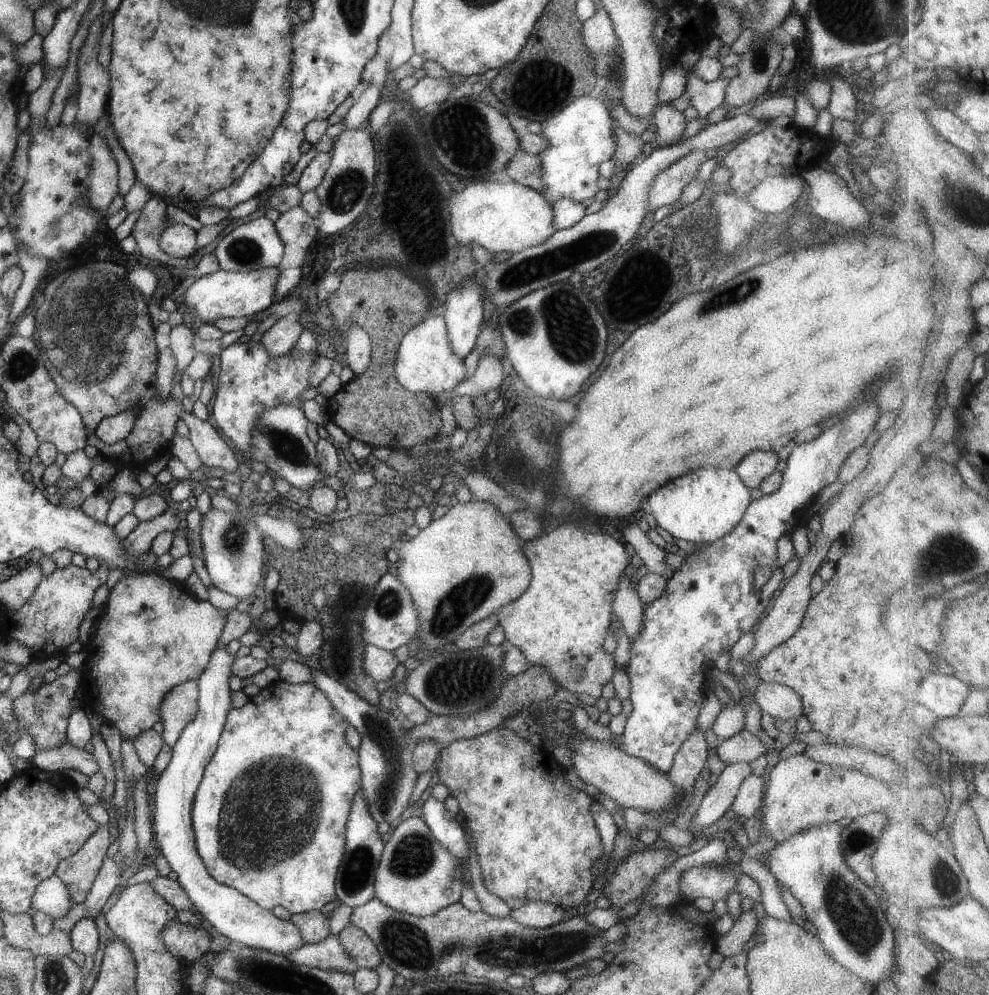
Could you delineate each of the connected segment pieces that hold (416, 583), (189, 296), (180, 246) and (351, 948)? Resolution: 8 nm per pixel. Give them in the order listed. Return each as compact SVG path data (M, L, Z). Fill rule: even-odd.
M471 498L463 502L457 500L441 517L431 519L414 538L404 538L397 546L396 577L409 591L418 614L418 631L414 639L419 638L427 648L443 648L449 644L449 649L452 649L454 640L467 627L519 598L530 581L530 566L518 536L508 519L501 516L493 504L485 501Z
M277 267L271 268L258 268L249 272L231 272L219 269L213 274L201 275L190 286L185 289L185 304L186 307L193 309L195 317L203 323L212 323L213 320L223 317L240 317L252 316L257 312L265 310L273 303L272 297L274 296L274 288L279 274Z
M175 223L165 227L160 234L158 245L173 258L187 258L196 252L196 232L186 225Z
M347 923L337 935L344 951L359 969L375 969L382 963L377 947L360 928Z

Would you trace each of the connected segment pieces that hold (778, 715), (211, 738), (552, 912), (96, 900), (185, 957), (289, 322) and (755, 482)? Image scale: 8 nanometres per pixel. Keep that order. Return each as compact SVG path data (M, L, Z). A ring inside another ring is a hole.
M759 680L754 686L752 699L761 714L769 714L774 720L787 720L803 715L800 696L788 686Z
M226 645L216 647L196 680L198 711L181 731L177 742L172 746L170 761L153 784L155 793L152 832L155 833L158 852L165 857L169 868L177 874L176 881L182 891L189 897L200 916L213 926L215 932L223 934L233 942L285 956L304 945L297 925L289 919L276 918L271 911L262 909L234 888L213 880L197 854L194 843L190 812L204 766L215 752L226 714L232 707L228 680L232 675L230 666L233 661L234 657L227 652Z
M525 901L519 908L510 909L508 915L523 926L542 929L563 920L563 907L539 901Z
M105 857L102 860L102 865L93 879L90 891L84 898L83 904L87 907L88 912L85 918L97 916L114 888L121 884L119 867L120 863L115 858Z
M178 920L167 923L160 932L165 948L183 966L189 966L199 955L209 950L209 934L202 928Z
M293 312L277 319L260 339L268 355L276 357L288 353L303 330L303 321L304 318Z
M750 452L734 466L733 470L751 492L758 489L759 483L774 471L778 459L775 453Z

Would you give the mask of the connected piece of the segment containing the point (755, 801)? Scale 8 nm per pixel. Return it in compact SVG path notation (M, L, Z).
M750 774L738 786L730 809L742 820L751 818L751 816L757 817L762 805L763 795L763 777Z

